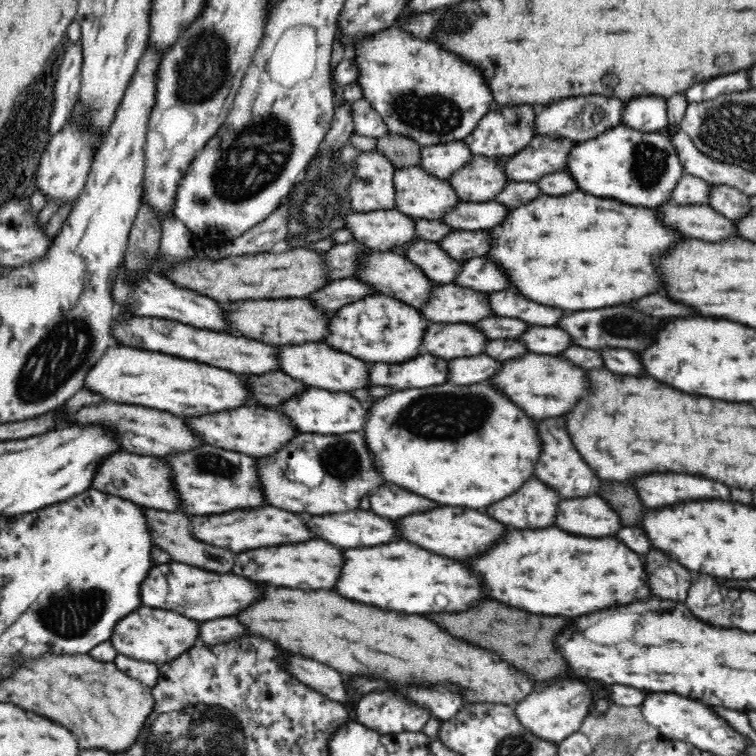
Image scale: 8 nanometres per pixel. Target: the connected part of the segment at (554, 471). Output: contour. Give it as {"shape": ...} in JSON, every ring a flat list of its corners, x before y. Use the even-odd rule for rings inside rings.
{"shape":[[546,418,540,424,540,434,544,440,544,454,540,458,540,464,536,468,536,476,544,480,550,486,556,486,556,490,564,498,584,498,584,496,594,496,602,488,602,480,598,474,584,462,584,458,578,454,572,436,568,434,566,428,566,418]]}

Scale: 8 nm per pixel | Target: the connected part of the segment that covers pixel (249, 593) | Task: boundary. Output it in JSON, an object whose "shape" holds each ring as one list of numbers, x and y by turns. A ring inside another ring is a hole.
{"shape":[[182,562,154,566,150,576,140,586,140,596,144,606,150,606,154,610,172,610,200,624,206,620,234,616,246,610,250,604,258,602,262,592,264,592,262,582,254,582,234,574,212,574]]}

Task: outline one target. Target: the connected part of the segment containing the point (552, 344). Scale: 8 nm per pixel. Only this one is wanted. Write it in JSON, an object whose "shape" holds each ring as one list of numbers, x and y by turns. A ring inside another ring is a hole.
{"shape":[[532,326,524,332,520,340,524,340,528,350,534,354,546,354,546,356,560,356,564,350,574,346,572,336,564,328,554,326]]}

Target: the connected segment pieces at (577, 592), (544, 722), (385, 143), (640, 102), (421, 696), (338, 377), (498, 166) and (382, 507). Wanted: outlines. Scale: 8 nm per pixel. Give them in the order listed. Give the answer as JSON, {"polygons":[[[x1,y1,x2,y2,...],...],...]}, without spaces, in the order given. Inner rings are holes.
{"polygons":[[[556,526,544,530,514,530,500,546,496,546,490,554,472,560,470,566,482,572,484,580,488,582,492,598,534,614,548,612,572,618,580,614,594,614,596,610,628,606,634,602,654,598,642,556,634,554,628,546,624,546,624,542,620,542,618,538,612,540,612,538,572,536]],[[572,678,560,680,540,692,532,692,522,704,516,706,516,716,530,734,536,734,536,738,562,744,566,738,580,732,584,720,592,714,592,704,594,704,592,686,586,684,586,680,582,678]],[[386,134,378,138,378,152,386,154,390,162,400,170,400,168,410,168,410,166,420,166,422,160,422,150,424,146,414,142,412,138,406,138,402,134]],[[656,94,630,100,624,106,622,124,634,130,642,130,648,134,658,134,664,128,668,128,668,106,666,98,660,98]],[[438,688,438,690,406,690,406,694,416,700,426,704,428,708,432,708,432,714,440,720,448,720,452,718,458,708,462,708,464,704,458,700,458,696,454,696,454,692,450,692,448,688]],[[312,342,312,344,302,344,302,346,278,346,278,358,280,358,280,370,288,376,292,376,298,382,304,382,310,388,318,390,328,390,328,392,356,392,356,390,370,390,370,364,340,352,332,348,328,342]],[[474,156,474,158,468,162,468,166,460,168,460,170,456,170,456,174,452,174,452,178,448,180,448,184,456,190,456,194,458,194,460,202,494,202,494,198,496,198,496,196,498,196,498,194,506,188,506,184,508,184,508,182,512,182,512,180,508,180,508,176,506,176,504,162,506,162,506,160,502,160,502,158]],[[388,484,388,486,378,488,378,492,370,498,370,504,376,514,388,516,392,520,406,518,412,514,424,514,424,512,440,508,440,504,436,504,428,498,420,498,418,494,404,490,396,484]]]}

